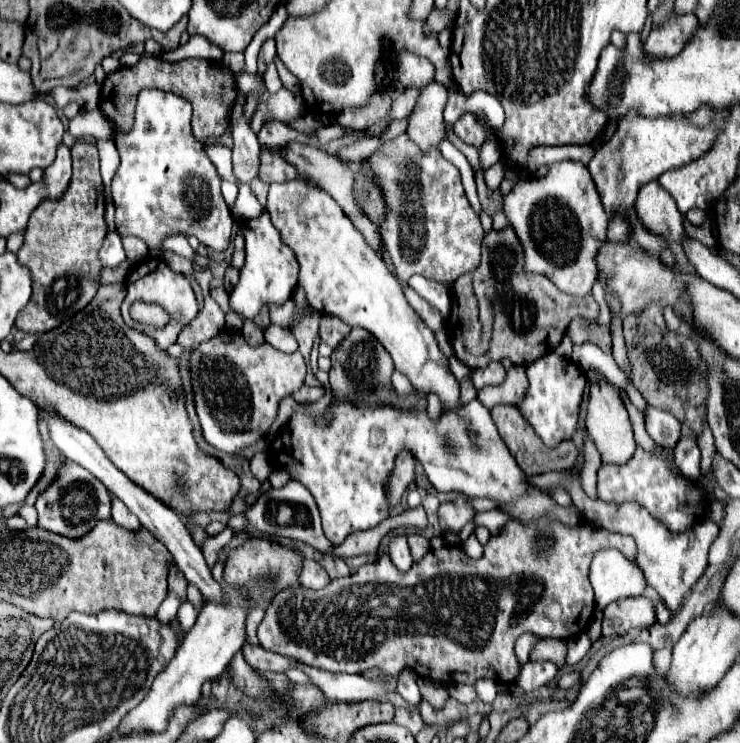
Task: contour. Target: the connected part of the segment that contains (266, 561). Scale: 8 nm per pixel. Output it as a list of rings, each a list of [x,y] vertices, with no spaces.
[[[251,538],[241,548],[235,548],[229,554],[229,558],[225,560],[225,582],[247,586],[251,600],[253,600],[253,606],[267,606],[269,600],[277,592],[297,584],[301,560],[303,560],[301,554],[297,554],[277,542],[271,542],[265,538]]]

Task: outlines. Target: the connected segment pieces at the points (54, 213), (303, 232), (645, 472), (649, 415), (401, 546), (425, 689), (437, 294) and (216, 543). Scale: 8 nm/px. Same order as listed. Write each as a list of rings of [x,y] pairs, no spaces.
[[[75,142],[71,148],[73,178],[69,188],[59,200],[41,202],[29,218],[23,246],[17,256],[21,264],[33,272],[33,296],[29,304],[17,316],[15,326],[29,334],[49,332],[61,322],[83,310],[97,294],[101,286],[103,264],[99,260],[99,248],[103,246],[105,226],[105,196],[99,176],[97,148],[83,146],[87,142]]]
[[[285,182],[281,184],[281,188],[269,188],[267,212],[273,226],[281,232],[281,238],[285,238],[285,244],[297,256],[297,262],[301,266],[299,286],[305,288],[311,308],[325,316],[337,316],[351,328],[363,328],[371,332],[389,352],[395,368],[403,372],[417,390],[421,390],[423,394],[435,392],[441,398],[443,410],[459,408],[459,382],[451,374],[449,362],[441,354],[433,332],[429,332],[429,328],[425,328],[425,324],[417,320],[417,314],[409,308],[397,278],[389,272],[387,264],[365,244],[363,236],[353,228],[351,220],[347,220],[341,208],[337,208],[337,202],[329,194],[311,188],[307,182]]]
[[[637,448],[627,464],[603,466],[597,472],[597,496],[605,502],[641,502],[649,514],[653,514],[673,532],[691,528],[703,516],[703,506],[707,502],[703,490],[697,484],[677,474],[671,450],[661,450],[659,456],[651,456],[643,448]]]
[[[647,404],[645,408],[645,430],[661,448],[673,448],[679,442],[679,422],[653,406]]]
[[[397,536],[391,540],[389,544],[389,552],[391,552],[391,560],[393,564],[401,570],[401,572],[407,572],[413,564],[411,560],[411,554],[409,554],[409,544],[407,544],[407,538],[405,536]]]
[[[426,678],[417,680],[422,699],[428,701],[435,708],[442,708],[449,699],[449,689],[441,683],[431,682]]]
[[[413,276],[407,282],[421,298],[425,298],[435,310],[441,312],[441,316],[449,316],[449,308],[451,308],[451,296],[447,294],[449,290],[443,284],[437,284],[433,280],[425,280],[423,276]]]
[[[225,528],[221,534],[217,534],[217,536],[213,536],[213,538],[207,538],[207,540],[203,542],[201,552],[203,552],[203,556],[205,556],[205,562],[207,562],[209,570],[213,570],[219,552],[229,544],[231,536],[233,536],[233,532],[231,532],[229,528]]]

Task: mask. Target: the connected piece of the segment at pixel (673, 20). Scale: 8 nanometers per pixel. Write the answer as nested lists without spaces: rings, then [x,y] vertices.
[[[669,12],[667,20],[651,30],[649,38],[645,40],[645,52],[653,52],[653,56],[673,56],[681,52],[681,46],[697,24],[695,14]]]

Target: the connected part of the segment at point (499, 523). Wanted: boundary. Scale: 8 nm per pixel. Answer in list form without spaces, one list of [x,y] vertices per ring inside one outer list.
[[[499,510],[475,514],[475,524],[485,526],[491,536],[495,536],[499,532],[499,528],[503,528],[503,524],[507,524],[509,520],[511,520],[511,516],[507,512],[499,512]]]

